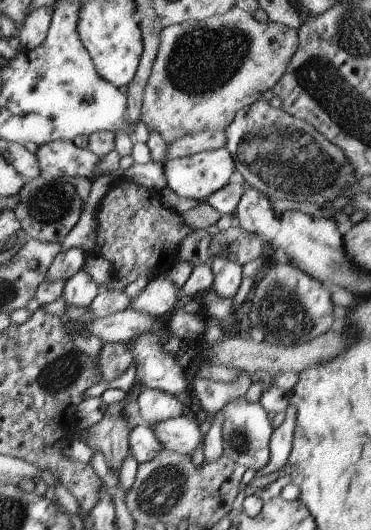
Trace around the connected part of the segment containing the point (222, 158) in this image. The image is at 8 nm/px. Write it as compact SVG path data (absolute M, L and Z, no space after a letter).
M223 147L198 152L191 156L167 160L163 163L162 171L165 186L177 194L178 197L202 202L209 195L224 187L235 170L231 155Z

